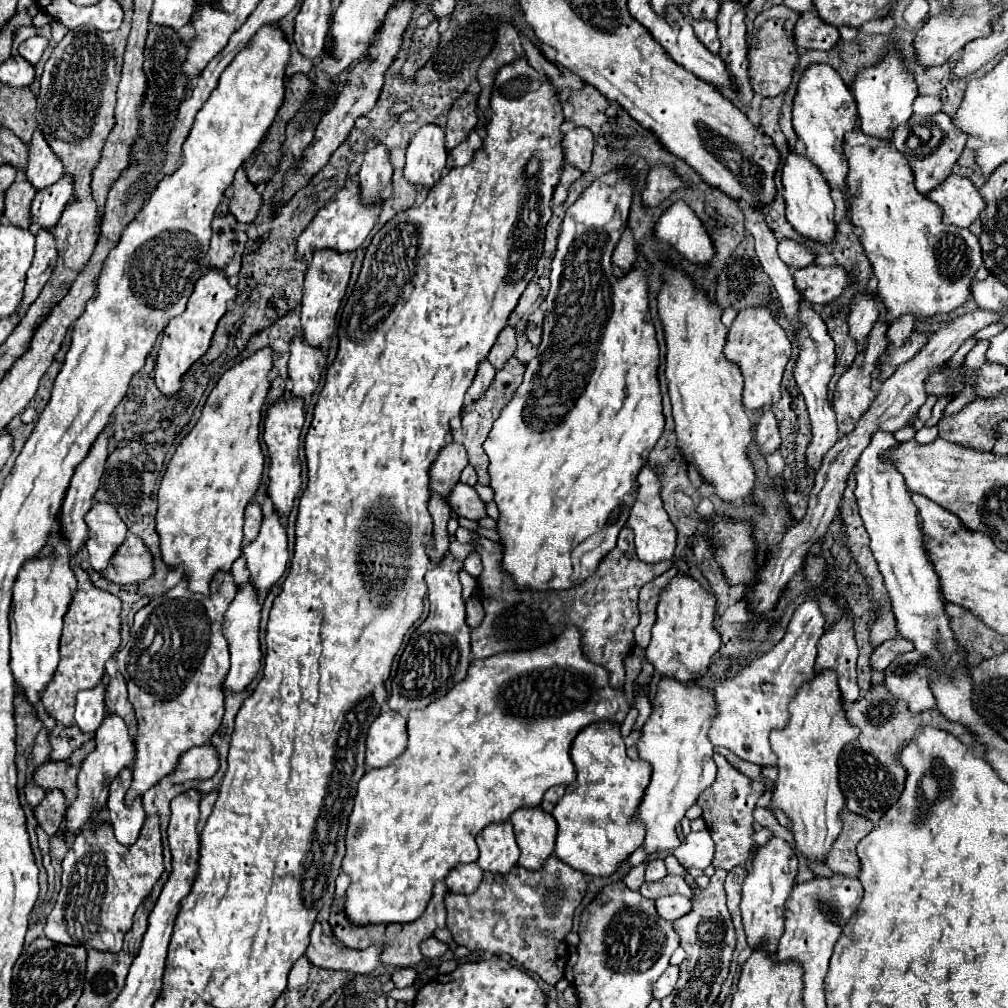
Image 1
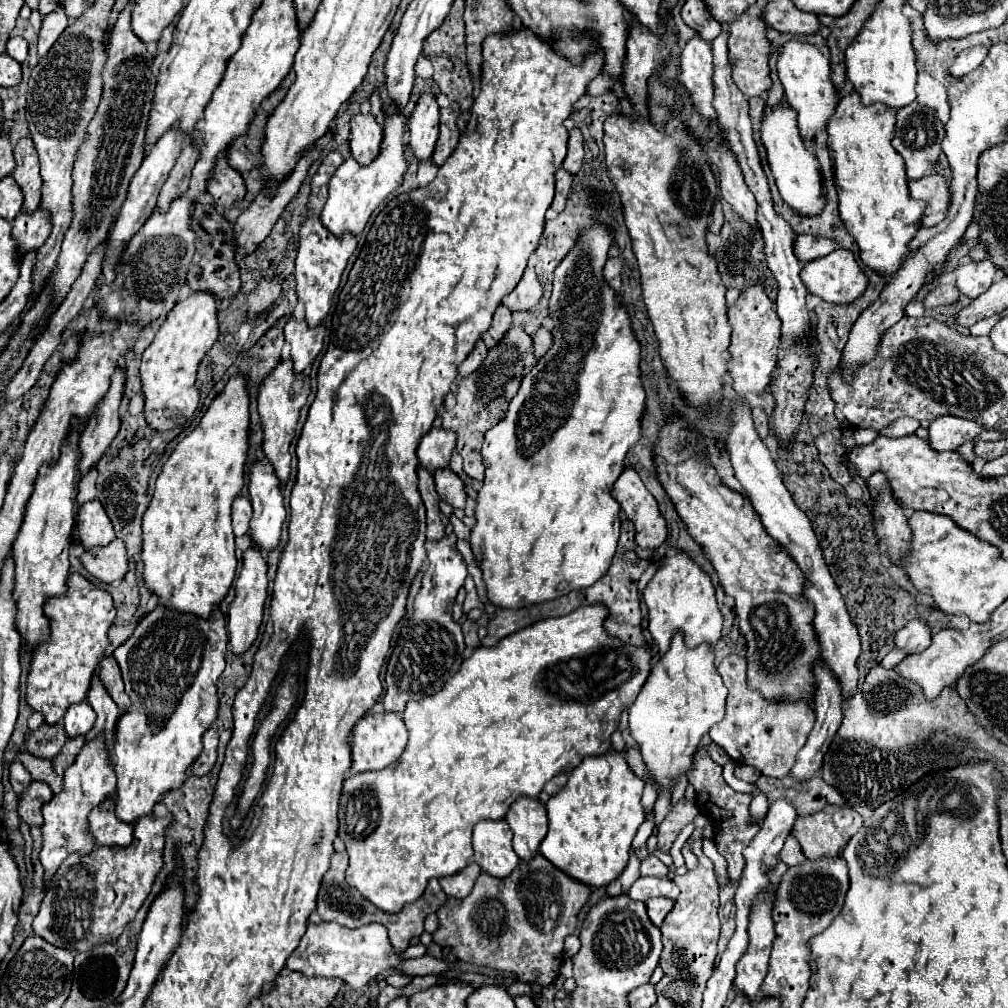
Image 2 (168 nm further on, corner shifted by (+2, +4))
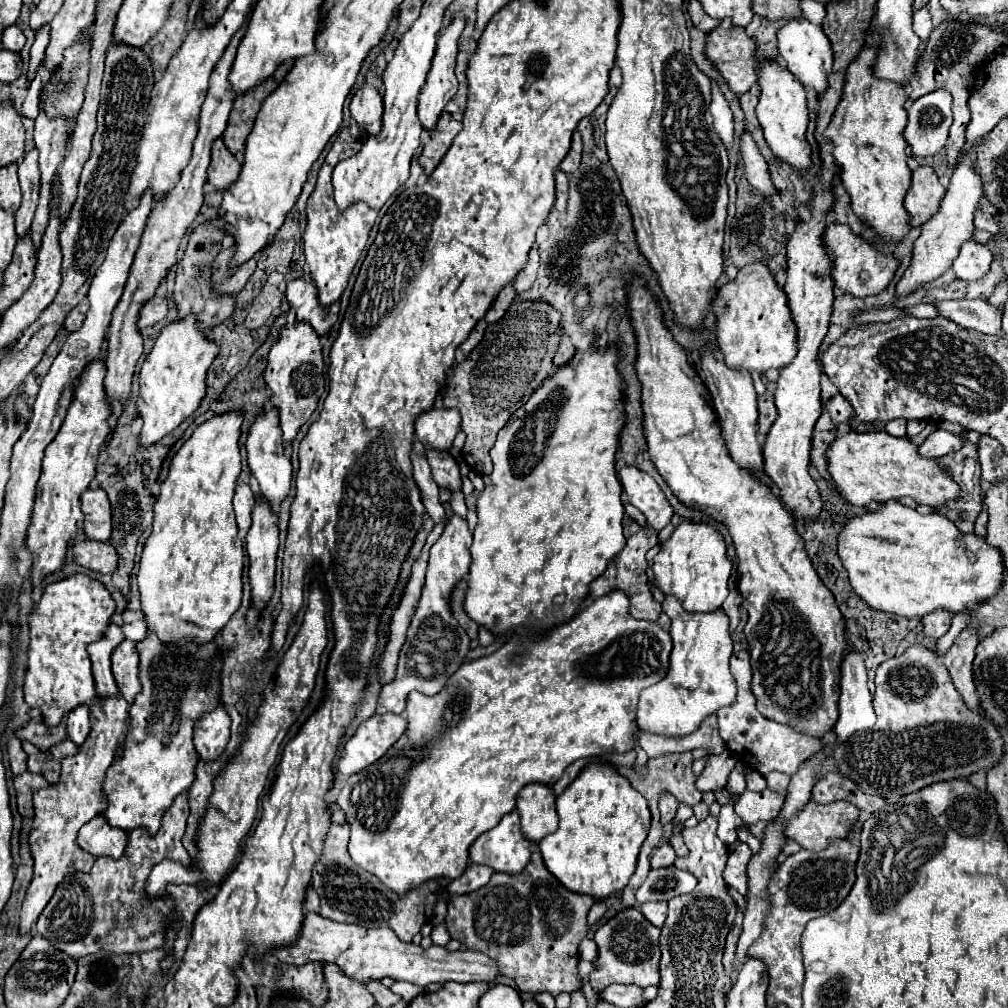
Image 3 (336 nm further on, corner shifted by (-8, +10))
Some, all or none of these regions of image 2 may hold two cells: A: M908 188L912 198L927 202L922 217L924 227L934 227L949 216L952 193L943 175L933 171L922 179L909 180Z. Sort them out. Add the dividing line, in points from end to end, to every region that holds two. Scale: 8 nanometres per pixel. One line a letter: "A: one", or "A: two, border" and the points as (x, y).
A: one

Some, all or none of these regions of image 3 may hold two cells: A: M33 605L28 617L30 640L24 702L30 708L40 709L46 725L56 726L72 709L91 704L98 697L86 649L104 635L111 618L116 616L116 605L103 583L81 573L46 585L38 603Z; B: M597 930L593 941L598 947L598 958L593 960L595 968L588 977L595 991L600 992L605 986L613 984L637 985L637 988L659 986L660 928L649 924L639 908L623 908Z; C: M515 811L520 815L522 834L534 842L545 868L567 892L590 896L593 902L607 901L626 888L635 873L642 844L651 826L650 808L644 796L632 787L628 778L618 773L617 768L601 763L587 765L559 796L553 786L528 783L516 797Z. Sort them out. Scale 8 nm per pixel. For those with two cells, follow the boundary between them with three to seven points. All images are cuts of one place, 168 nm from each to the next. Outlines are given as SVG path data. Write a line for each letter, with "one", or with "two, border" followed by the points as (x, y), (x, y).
A: one
B: one
C: two, border (557, 796), (555, 801), (558, 818), (557, 827), (550, 834), (544, 836), (536, 845)

